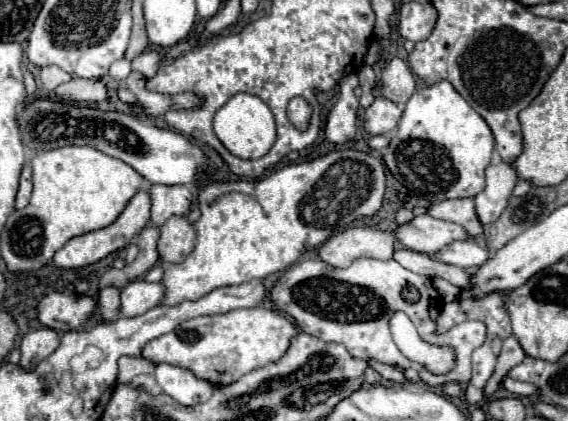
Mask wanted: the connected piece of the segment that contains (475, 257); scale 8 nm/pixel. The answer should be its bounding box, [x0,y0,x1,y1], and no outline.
[435,242,489,268]

